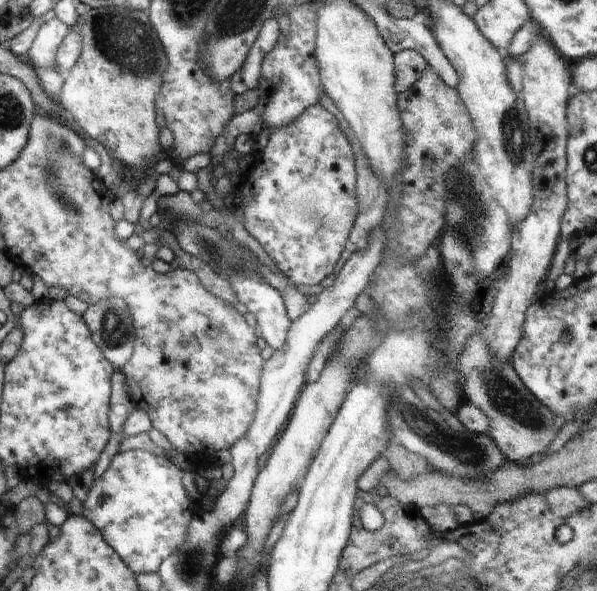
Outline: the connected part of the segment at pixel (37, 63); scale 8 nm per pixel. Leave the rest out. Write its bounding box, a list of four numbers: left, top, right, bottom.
[26,17,71,70]

